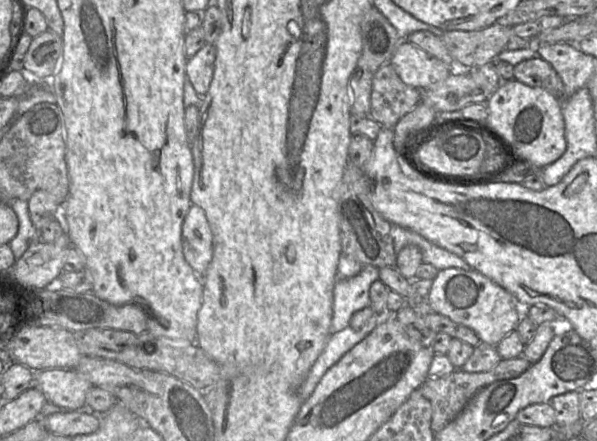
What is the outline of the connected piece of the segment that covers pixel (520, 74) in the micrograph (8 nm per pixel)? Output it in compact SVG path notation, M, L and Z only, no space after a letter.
M540 56L514 66L514 79L530 87L542 88L562 101L563 82L553 67Z

